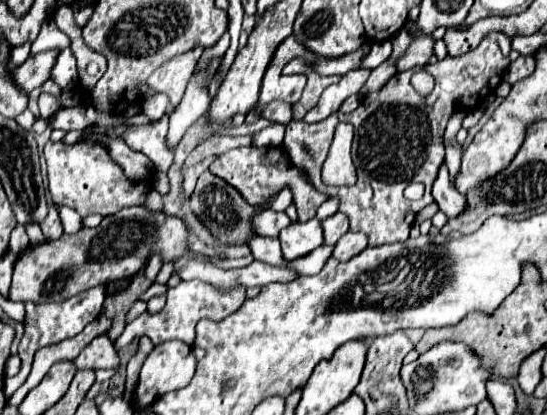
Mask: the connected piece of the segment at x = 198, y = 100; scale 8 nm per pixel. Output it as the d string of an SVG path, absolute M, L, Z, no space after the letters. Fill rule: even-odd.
M224 33L224 37L214 47L204 49L204 53L202 53L202 57L200 57L200 61L196 65L196 71L194 71L194 75L188 81L188 87L186 87L186 93L184 93L180 105L170 115L170 129L168 129L168 135L166 135L166 143L168 143L170 149L176 149L178 141L184 137L184 133L208 109L210 95L208 95L208 85L204 83L206 77L208 77L206 75L208 73L208 65L210 65L210 61L222 57L226 53L228 45L230 45L230 35Z

